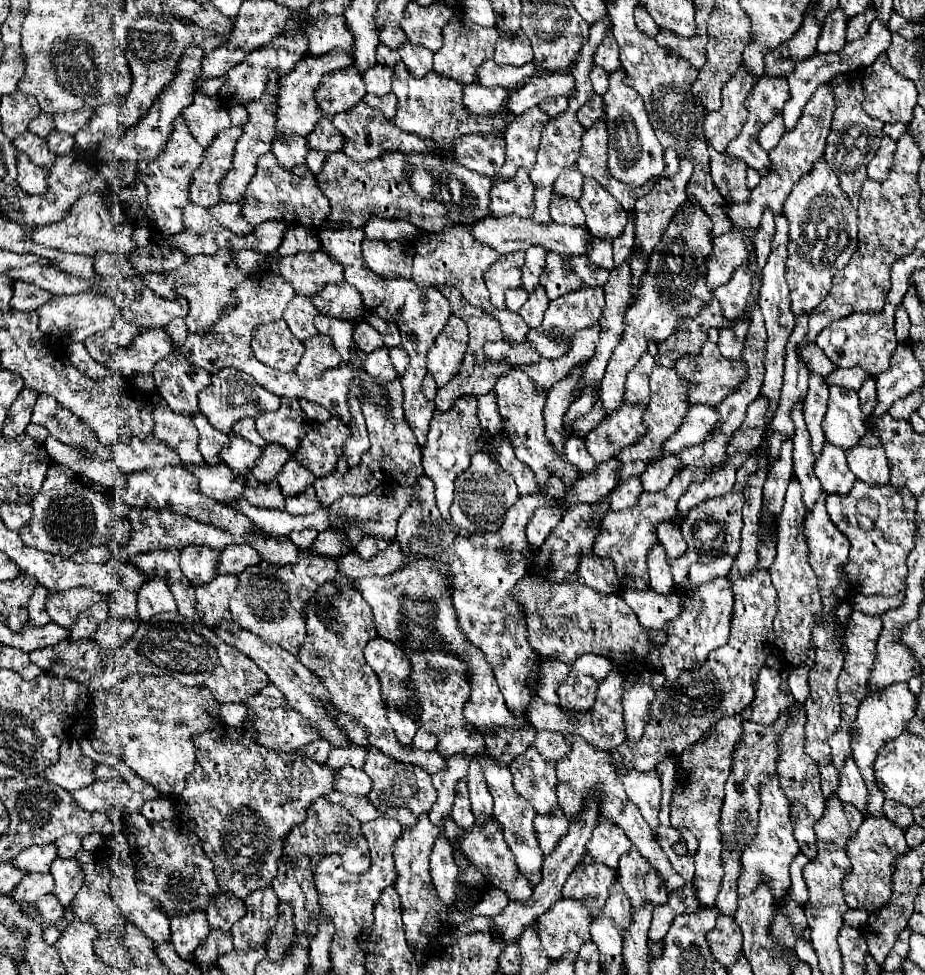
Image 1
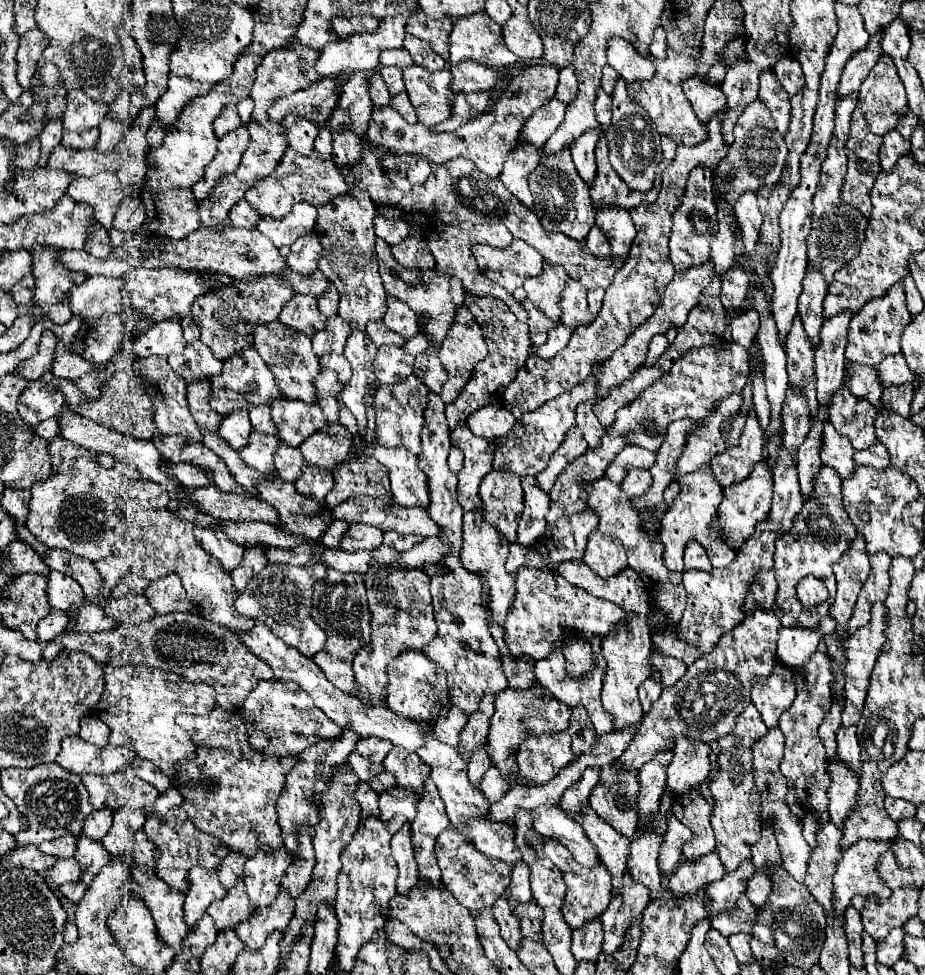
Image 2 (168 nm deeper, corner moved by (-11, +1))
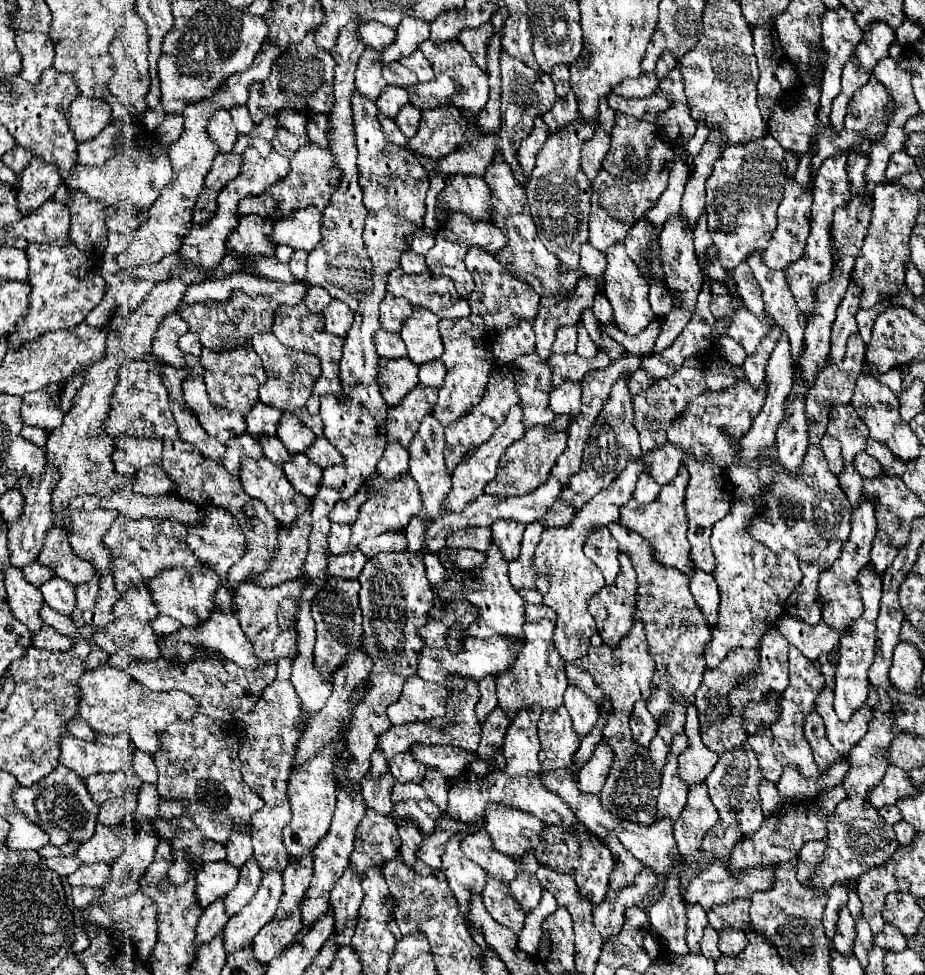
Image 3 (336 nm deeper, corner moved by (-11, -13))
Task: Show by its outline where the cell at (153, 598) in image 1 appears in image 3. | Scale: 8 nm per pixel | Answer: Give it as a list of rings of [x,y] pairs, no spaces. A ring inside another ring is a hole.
[[[203,567],[203,571],[169,569],[169,571],[163,571],[157,579],[151,579],[149,589],[151,589],[151,599],[161,615],[169,615],[181,621],[185,627],[195,627],[205,619],[209,619],[217,583],[219,579],[217,575],[213,575],[213,571],[209,571],[209,567]]]

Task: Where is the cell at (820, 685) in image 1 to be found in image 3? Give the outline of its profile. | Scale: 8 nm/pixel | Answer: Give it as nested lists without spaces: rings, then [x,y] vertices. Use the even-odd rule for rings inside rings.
[[[877,535],[873,539],[873,551],[871,551],[869,565],[873,567],[873,571],[879,577],[883,577],[885,571],[891,567],[895,555],[897,555],[897,551],[893,551],[893,547],[889,547],[889,543],[885,543],[885,535]]]

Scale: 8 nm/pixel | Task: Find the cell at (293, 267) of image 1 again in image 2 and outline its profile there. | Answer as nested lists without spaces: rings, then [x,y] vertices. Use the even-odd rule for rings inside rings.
[[[315,233],[299,237],[291,245],[291,253],[287,255],[287,265],[293,271],[299,271],[303,275],[311,275],[317,271],[317,259],[321,257],[321,243]]]

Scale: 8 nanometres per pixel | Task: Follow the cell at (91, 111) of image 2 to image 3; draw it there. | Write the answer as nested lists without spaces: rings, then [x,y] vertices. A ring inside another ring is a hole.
[[[79,95],[69,107],[69,127],[77,143],[95,139],[111,123],[111,107],[101,99]]]

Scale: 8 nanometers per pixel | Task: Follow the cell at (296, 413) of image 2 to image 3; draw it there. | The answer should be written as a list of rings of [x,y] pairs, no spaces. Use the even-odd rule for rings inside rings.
[[[283,413],[279,427],[277,427],[277,437],[285,445],[285,449],[295,455],[295,453],[305,453],[307,447],[315,441],[315,433],[309,431],[297,417]]]

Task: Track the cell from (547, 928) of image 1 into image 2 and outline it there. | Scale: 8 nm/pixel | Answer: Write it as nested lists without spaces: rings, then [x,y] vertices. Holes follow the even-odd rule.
[[[545,837],[543,839],[543,853],[563,873],[563,881],[567,885],[567,897],[565,897],[565,905],[563,905],[563,917],[567,919],[567,923],[573,929],[581,927],[587,919],[593,919],[593,917],[599,917],[601,913],[605,913],[605,909],[609,905],[609,899],[611,899],[611,877],[609,877],[609,869],[605,869],[605,865],[603,865],[603,861],[601,861],[601,865],[595,865],[595,869],[585,869],[581,863],[577,863],[573,859],[573,855],[569,853],[569,849],[565,849],[565,845],[561,845],[553,837]]]

